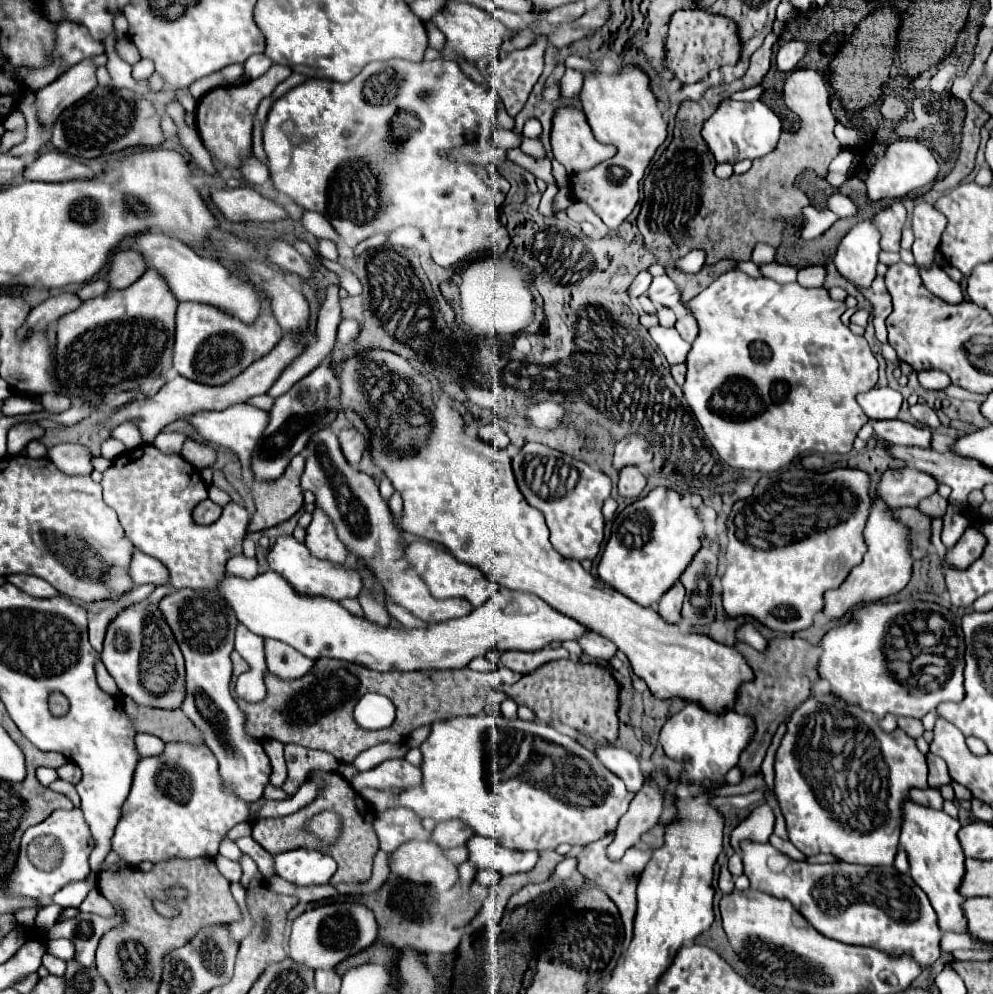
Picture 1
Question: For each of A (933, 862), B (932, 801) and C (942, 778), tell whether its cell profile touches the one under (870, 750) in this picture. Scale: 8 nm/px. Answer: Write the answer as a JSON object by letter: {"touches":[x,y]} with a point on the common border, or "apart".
{"A":{"touches":[901,823]},"B":{"touches":[917,788]},"C":{"touches":[928,771]}}

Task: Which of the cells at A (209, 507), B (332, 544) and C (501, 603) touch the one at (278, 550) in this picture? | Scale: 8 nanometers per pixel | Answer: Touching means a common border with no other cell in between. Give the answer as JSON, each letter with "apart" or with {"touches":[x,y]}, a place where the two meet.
{"A":"apart","B":{"touches":[323,559]},"C":{"touches":[299,592]}}

